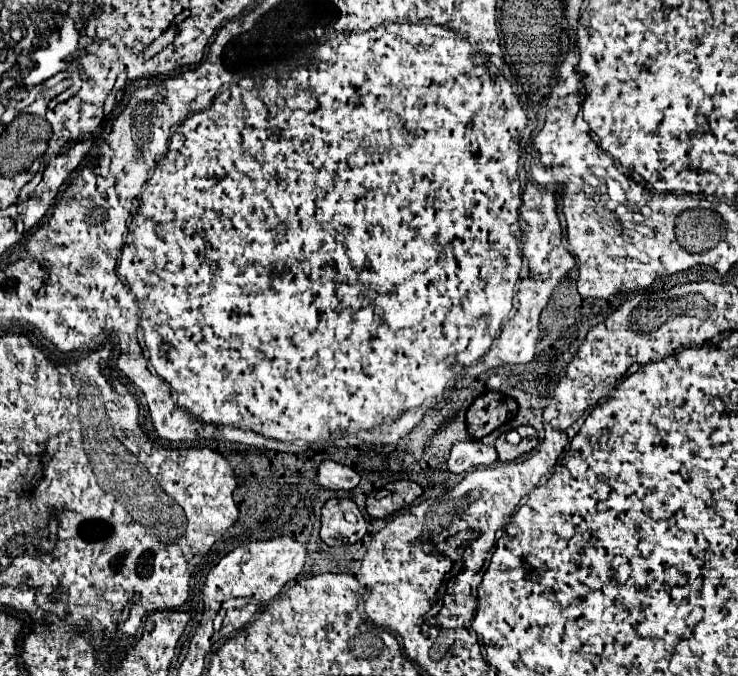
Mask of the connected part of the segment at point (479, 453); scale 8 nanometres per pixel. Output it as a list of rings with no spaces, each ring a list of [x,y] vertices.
[[[459,441],[453,445],[451,455],[449,455],[449,471],[453,473],[465,473],[471,467],[479,465],[491,465],[497,461],[497,451],[495,447],[487,447],[481,441]]]

